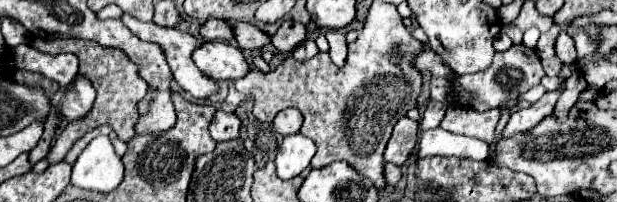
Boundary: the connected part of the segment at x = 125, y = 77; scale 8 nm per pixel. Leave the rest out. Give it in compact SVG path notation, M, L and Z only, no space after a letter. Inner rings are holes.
M56 38L56 40L32 40L32 44L42 50L42 52L52 52L52 54L58 54L58 52L72 52L78 60L80 60L80 74L84 74L86 78L90 78L92 86L96 88L96 102L94 102L94 108L80 120L74 120L70 122L58 136L56 144L52 146L50 154L46 156L50 160L50 164L54 162L60 162L66 152L72 148L72 144L82 138L86 132L94 130L96 126L102 126L102 124L108 124L116 130L118 138L122 142L128 142L132 136L134 136L134 124L138 120L138 102L146 96L146 90L148 90L148 84L144 80L140 80L138 76L138 68L134 62L130 62L126 58L126 54L122 54L120 50L110 50L110 48L102 48L102 46L96 46L96 42L88 42L88 40L78 40L78 38L68 38L68 40L62 40L62 38Z

